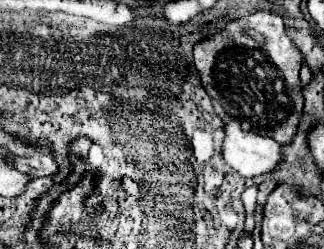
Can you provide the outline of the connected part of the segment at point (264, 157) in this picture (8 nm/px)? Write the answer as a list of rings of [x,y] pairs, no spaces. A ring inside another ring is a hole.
[[[236,117],[222,121],[222,159],[242,177],[256,177],[270,171],[280,159],[280,145],[272,137],[242,131]]]

